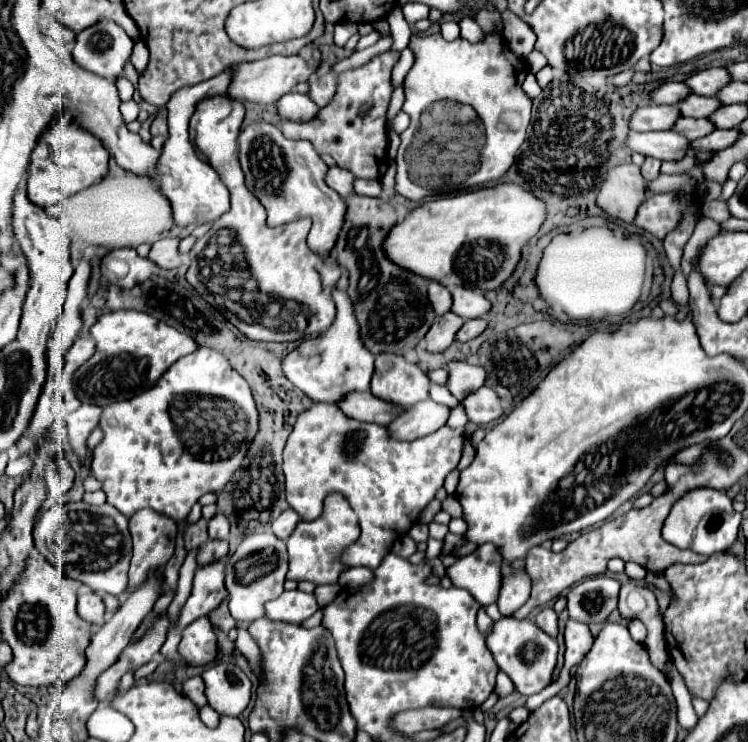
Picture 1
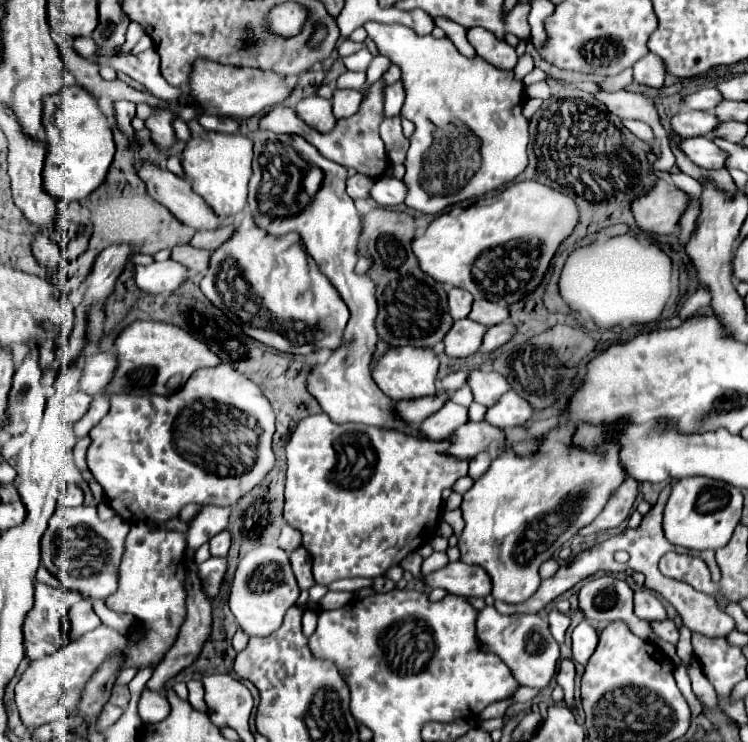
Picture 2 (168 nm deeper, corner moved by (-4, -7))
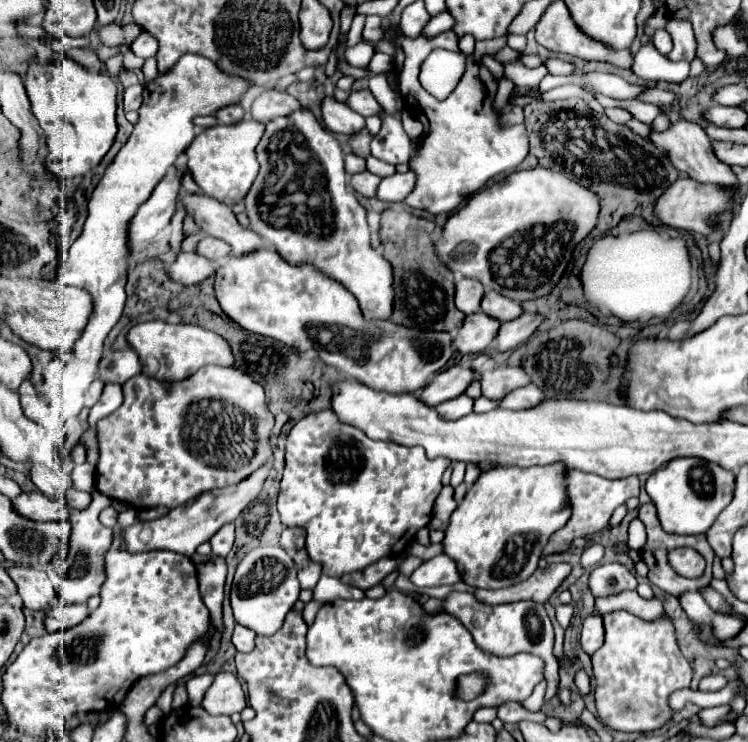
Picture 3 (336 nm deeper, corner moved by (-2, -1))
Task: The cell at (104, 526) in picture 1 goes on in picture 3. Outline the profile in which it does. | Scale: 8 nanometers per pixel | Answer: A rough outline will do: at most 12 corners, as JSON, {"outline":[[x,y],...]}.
{"outline":[[91,492],[85,510],[69,508],[71,544],[53,558],[57,594],[87,602],[105,582],[113,530],[99,522],[111,498]]}

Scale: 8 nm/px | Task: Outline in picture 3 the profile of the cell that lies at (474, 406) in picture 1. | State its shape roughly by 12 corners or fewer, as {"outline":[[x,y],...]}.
{"outline":[[535,384],[509,392],[499,408],[523,410],[541,404],[543,392]]}

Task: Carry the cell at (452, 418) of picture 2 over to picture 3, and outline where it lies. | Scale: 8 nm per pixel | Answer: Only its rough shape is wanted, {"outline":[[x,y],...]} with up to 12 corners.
{"outline":[[465,394],[435,406],[443,420],[467,416],[473,400]]}

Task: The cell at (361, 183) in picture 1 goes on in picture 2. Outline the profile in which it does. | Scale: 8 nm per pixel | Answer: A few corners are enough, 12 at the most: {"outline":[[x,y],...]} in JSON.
{"outline":[[379,178],[371,198],[379,206],[399,206],[405,182]]}

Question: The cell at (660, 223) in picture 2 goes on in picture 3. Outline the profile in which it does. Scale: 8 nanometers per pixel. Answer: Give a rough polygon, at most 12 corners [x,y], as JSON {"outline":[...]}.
{"outline":[[679,178],[655,202],[667,226],[709,234],[731,194]]}

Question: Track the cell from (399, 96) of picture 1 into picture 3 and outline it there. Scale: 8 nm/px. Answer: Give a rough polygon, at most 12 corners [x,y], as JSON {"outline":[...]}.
{"outline":[[387,114],[371,154],[389,164],[407,162],[411,140],[401,118]]}

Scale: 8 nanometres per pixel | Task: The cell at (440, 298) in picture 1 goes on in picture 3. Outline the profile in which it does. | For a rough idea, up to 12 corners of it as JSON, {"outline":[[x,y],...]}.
{"outline":[[477,280],[455,282],[455,306],[479,312],[483,286]]}

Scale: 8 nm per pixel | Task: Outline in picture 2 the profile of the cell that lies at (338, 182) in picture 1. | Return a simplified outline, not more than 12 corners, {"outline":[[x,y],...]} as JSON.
{"outline":[[355,174],[347,180],[347,194],[369,198],[375,184],[365,174]]}

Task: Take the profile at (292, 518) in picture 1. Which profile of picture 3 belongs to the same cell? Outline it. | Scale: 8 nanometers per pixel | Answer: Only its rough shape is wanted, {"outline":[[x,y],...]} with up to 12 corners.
{"outline":[[283,528],[281,546],[287,552],[305,546],[303,528]]}

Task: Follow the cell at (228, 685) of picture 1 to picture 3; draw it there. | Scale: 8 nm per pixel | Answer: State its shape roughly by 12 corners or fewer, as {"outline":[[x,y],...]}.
{"outline":[[215,674],[201,706],[215,716],[247,702],[237,676]]}

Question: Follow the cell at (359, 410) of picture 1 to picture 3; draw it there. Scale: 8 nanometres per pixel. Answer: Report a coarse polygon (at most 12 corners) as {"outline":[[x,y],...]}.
{"outline":[[451,366],[425,386],[433,408],[461,396],[473,380],[469,368]]}

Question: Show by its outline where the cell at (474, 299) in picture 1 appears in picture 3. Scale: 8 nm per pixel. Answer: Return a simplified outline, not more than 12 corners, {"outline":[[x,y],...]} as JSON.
{"outline":[[485,292],[481,310],[499,322],[523,312],[519,302]]}

